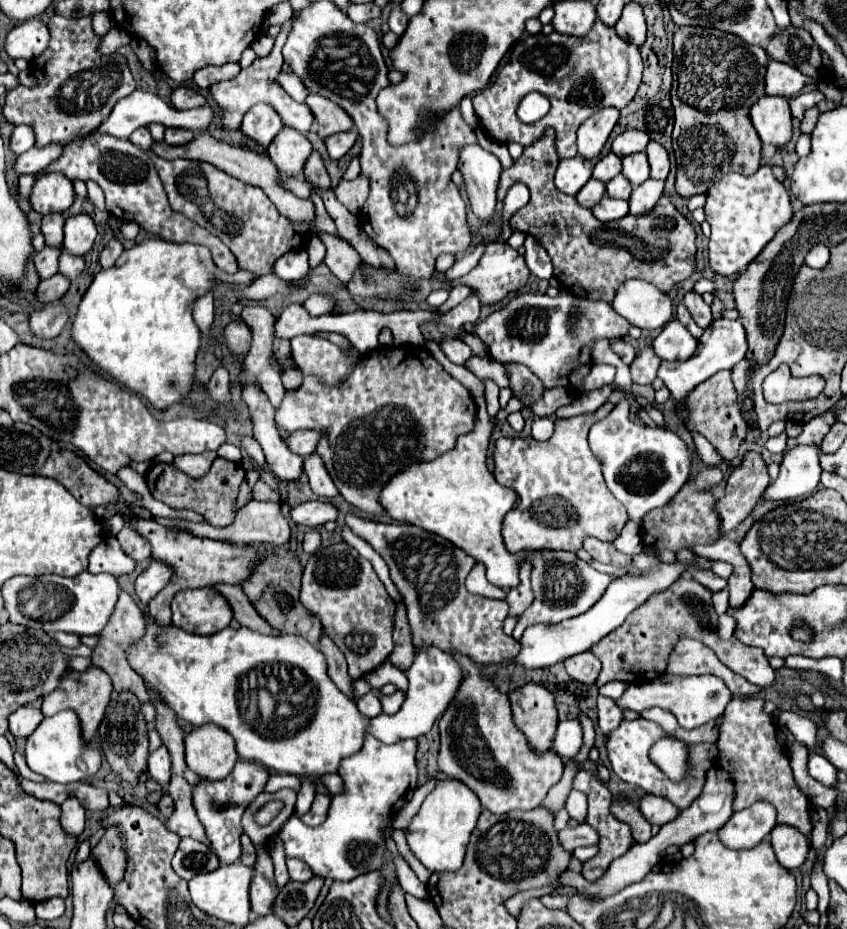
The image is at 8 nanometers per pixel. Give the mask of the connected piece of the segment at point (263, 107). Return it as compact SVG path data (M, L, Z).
M255 104L243 118L241 132L251 138L255 144L259 144L263 150L271 144L271 140L279 134L283 128L281 118L277 112L267 104Z

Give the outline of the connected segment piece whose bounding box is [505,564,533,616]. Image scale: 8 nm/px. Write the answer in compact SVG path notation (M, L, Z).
M525 564L519 572L519 578L521 578L521 584L517 588L513 588L505 600L509 604L509 616L519 616L531 602L533 602L533 592L531 592L531 584L529 584L529 572L531 572L531 566Z

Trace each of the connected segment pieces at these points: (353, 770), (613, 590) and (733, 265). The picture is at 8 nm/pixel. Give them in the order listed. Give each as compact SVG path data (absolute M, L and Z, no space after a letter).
M367 736L363 748L351 758L345 758L339 766L345 792L333 796L327 820L317 828L309 828L297 820L287 820L283 824L281 840L285 858L299 858L311 868L313 876L331 880L353 880L359 874L379 870L385 852L381 828L391 822L393 814L407 800L407 794L413 794L417 786L415 750L415 740L387 746L373 736Z
M681 562L677 564L661 564L657 568L651 568L649 572L645 572L641 578L619 578L613 580L605 594L601 596L601 600L585 614L571 618L571 620L563 620L559 624L535 624L529 626L523 632L523 638L519 640L521 650L517 652L517 656L509 662L515 666L521 666L525 670L541 670L541 668L551 668L559 662L565 662L567 658L579 654L579 652L587 652L593 644L597 644L601 638L605 638L611 630L615 630L617 626L621 626L627 618L629 612L633 612L639 604L643 604L653 592L657 590L665 590L667 586L671 586L679 576L683 576L687 570Z
M761 166L755 174L743 176L737 172L727 172L719 182L715 182L707 190L707 202L703 206L705 210L705 220L711 226L711 236L709 236L709 254L707 262L713 274L719 276L733 276L743 272L765 248L765 244L775 236L775 232L793 216L791 204L789 204L789 192L781 182L777 182L771 174L771 166Z

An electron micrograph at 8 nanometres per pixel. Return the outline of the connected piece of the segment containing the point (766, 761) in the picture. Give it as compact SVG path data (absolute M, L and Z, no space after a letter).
M733 698L723 714L719 726L719 740L717 740L717 768L731 776L735 786L735 800L733 810L743 810L757 800L771 802L777 810L777 822L789 824L797 828L811 840L813 824L811 824L811 800L797 788L793 770L789 766L787 748L779 744L777 726L773 718L763 710L763 698Z

